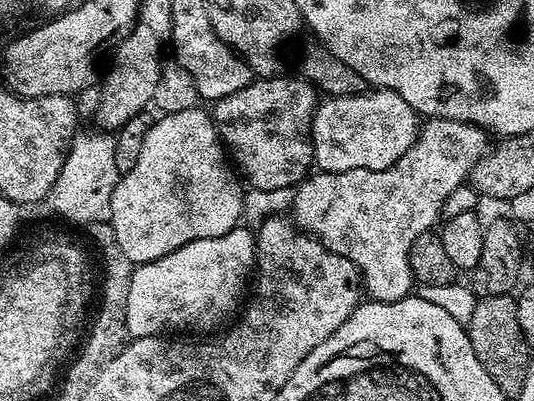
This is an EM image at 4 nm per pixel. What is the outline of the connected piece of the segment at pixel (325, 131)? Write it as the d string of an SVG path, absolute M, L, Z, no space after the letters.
M373 88L349 97L328 97L316 106L312 120L312 160L325 173L369 169L378 171L398 163L420 135L421 118L389 89Z

